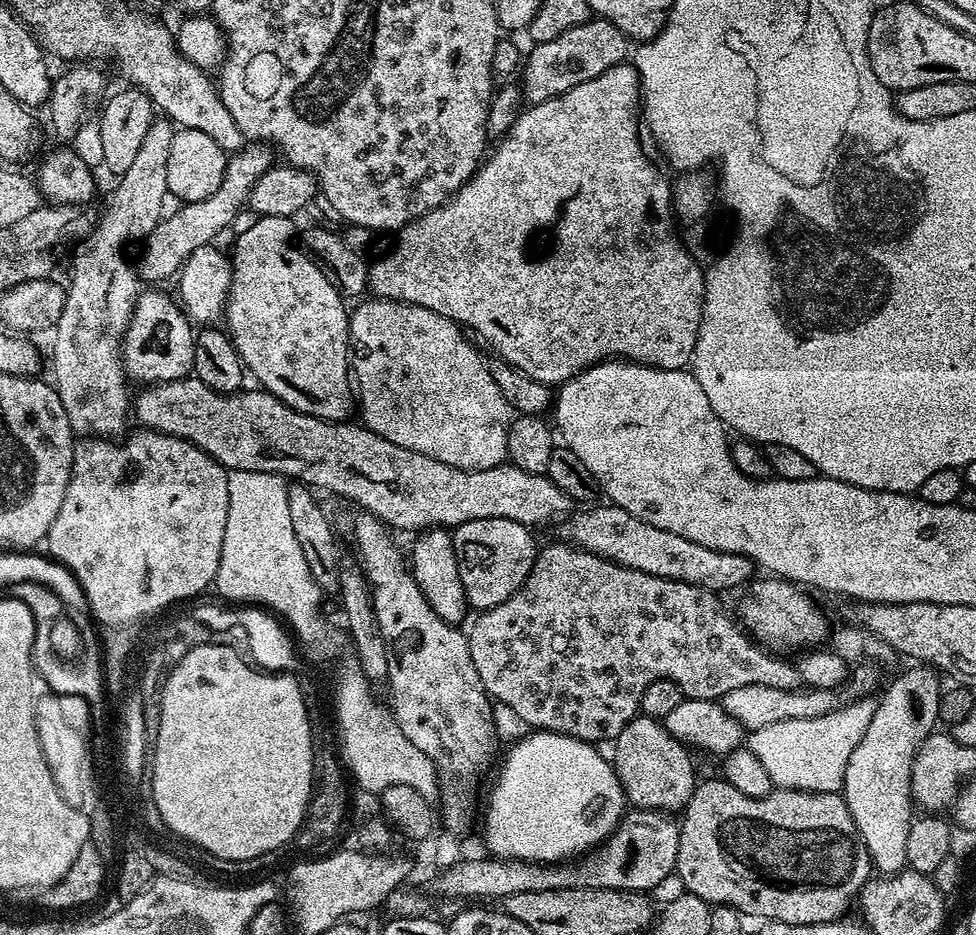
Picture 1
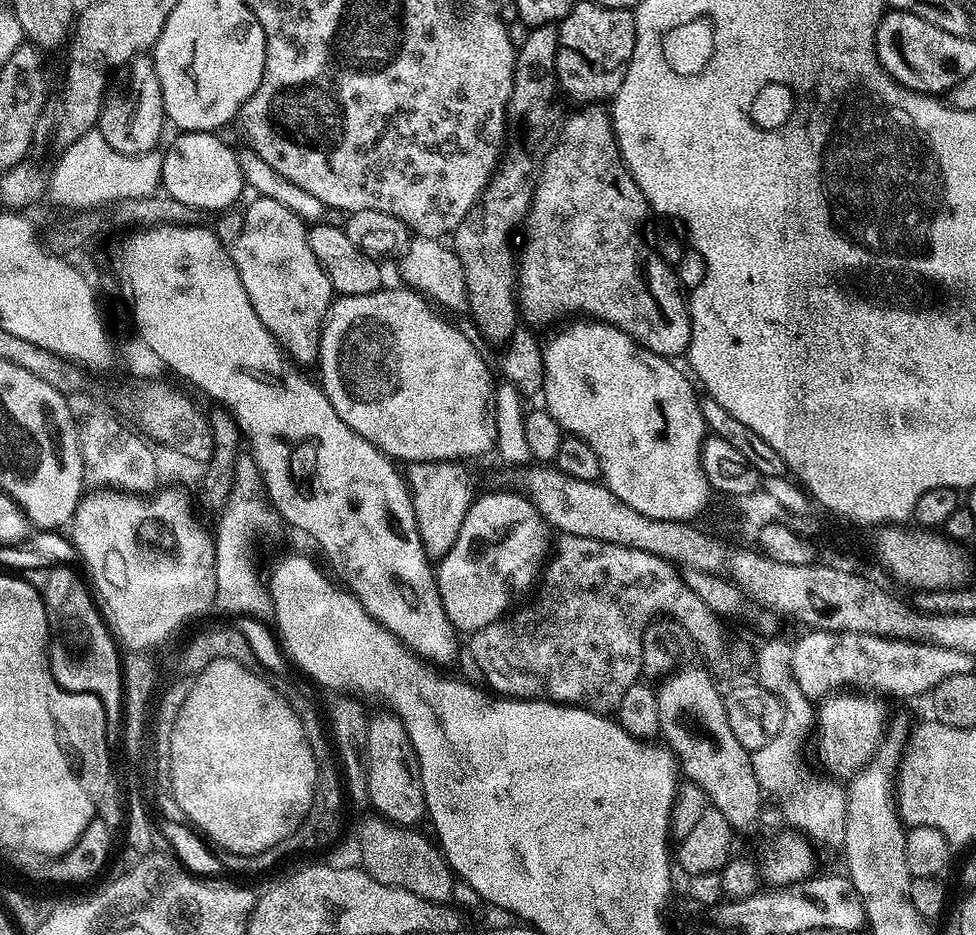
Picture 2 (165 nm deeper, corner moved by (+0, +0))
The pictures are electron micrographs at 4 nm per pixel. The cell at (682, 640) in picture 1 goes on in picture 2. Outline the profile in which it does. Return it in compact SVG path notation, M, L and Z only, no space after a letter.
M561 535L559 539L554 544L554 555L543 569L538 584L540 593L525 608L517 607L490 622L490 626L482 626L482 630L471 633L469 640L472 641L467 651L474 662L478 662L484 684L493 693L514 700L550 700L554 704L571 704L591 712L615 713L626 690L641 679L644 632L657 618L674 618L691 632L692 644L700 647L701 654L713 669L724 668L731 662L732 644L724 633L725 621L716 616L690 586L686 586L677 565L654 554L646 554L646 550L614 546L610 542L598 542L598 538Z

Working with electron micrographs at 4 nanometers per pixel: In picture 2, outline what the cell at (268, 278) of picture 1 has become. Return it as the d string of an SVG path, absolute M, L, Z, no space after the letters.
M265 196L253 201L249 208L243 209L242 234L238 242L230 245L230 259L236 267L237 276L242 278L242 286L246 286L246 294L250 298L250 306L254 306L254 314L262 318L262 326L270 330L272 337L297 365L315 365L320 359L320 335L324 332L324 322L334 299L332 283L322 270L318 258L314 258L314 250L310 250L305 221L300 220L298 214L294 214L286 206L282 206L282 202L274 202Z

